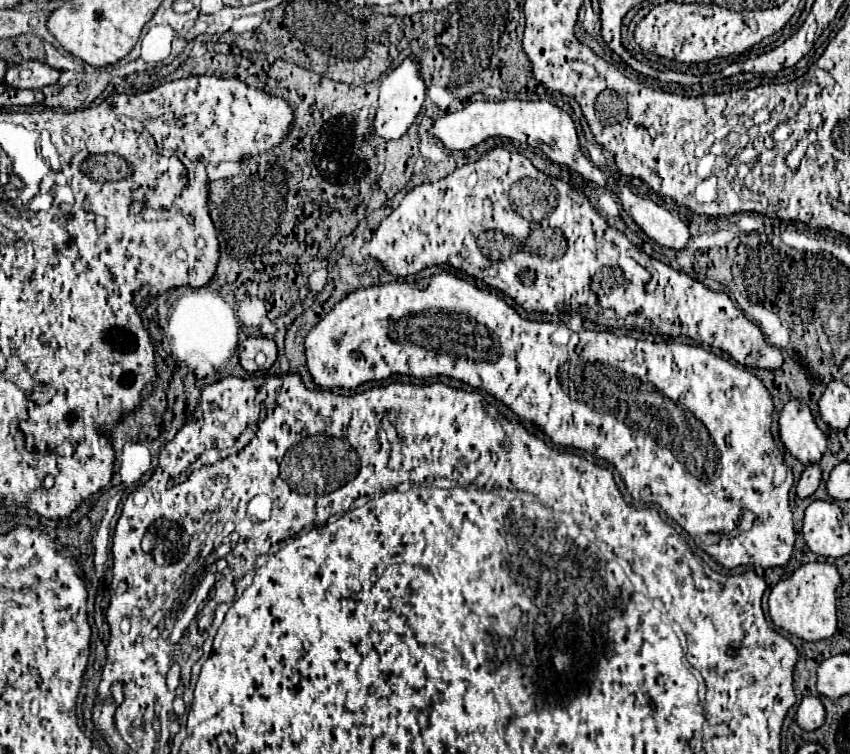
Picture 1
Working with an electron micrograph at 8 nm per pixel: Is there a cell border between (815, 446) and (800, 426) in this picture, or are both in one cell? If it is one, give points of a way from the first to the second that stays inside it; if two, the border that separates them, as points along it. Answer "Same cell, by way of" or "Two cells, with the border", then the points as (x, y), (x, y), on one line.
Same cell, by way of (805, 438)

